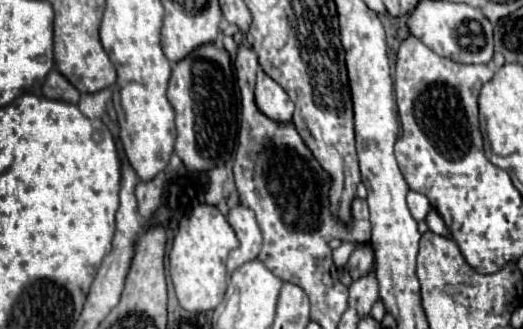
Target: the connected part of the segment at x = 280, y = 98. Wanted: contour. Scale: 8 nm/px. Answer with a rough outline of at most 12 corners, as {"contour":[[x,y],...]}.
{"contour":[[257,72],[255,104],[267,118],[289,124],[287,92]]}

